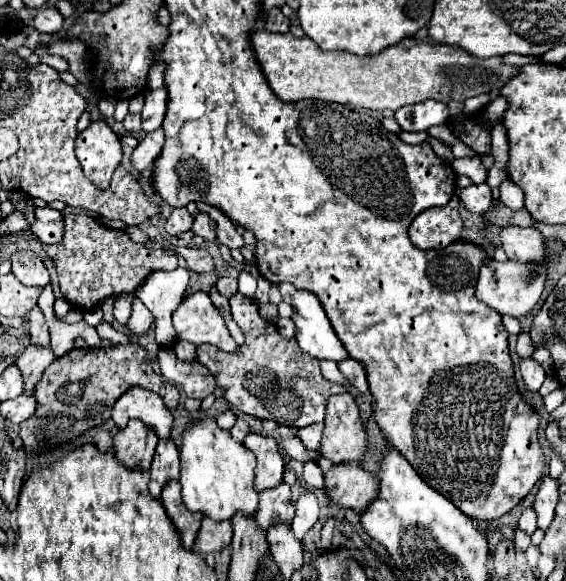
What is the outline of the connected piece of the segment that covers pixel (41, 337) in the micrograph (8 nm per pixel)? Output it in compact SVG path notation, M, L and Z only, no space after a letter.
M38 306L28 314L28 322L30 322L30 342L34 346L50 346L48 326L46 326L44 316L42 316Z

